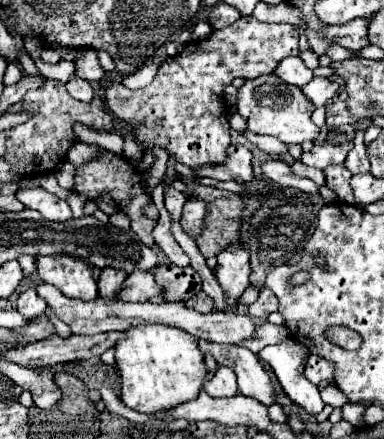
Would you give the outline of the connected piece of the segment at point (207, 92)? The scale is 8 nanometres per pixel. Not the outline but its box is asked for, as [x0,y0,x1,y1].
[104,16,298,166]

